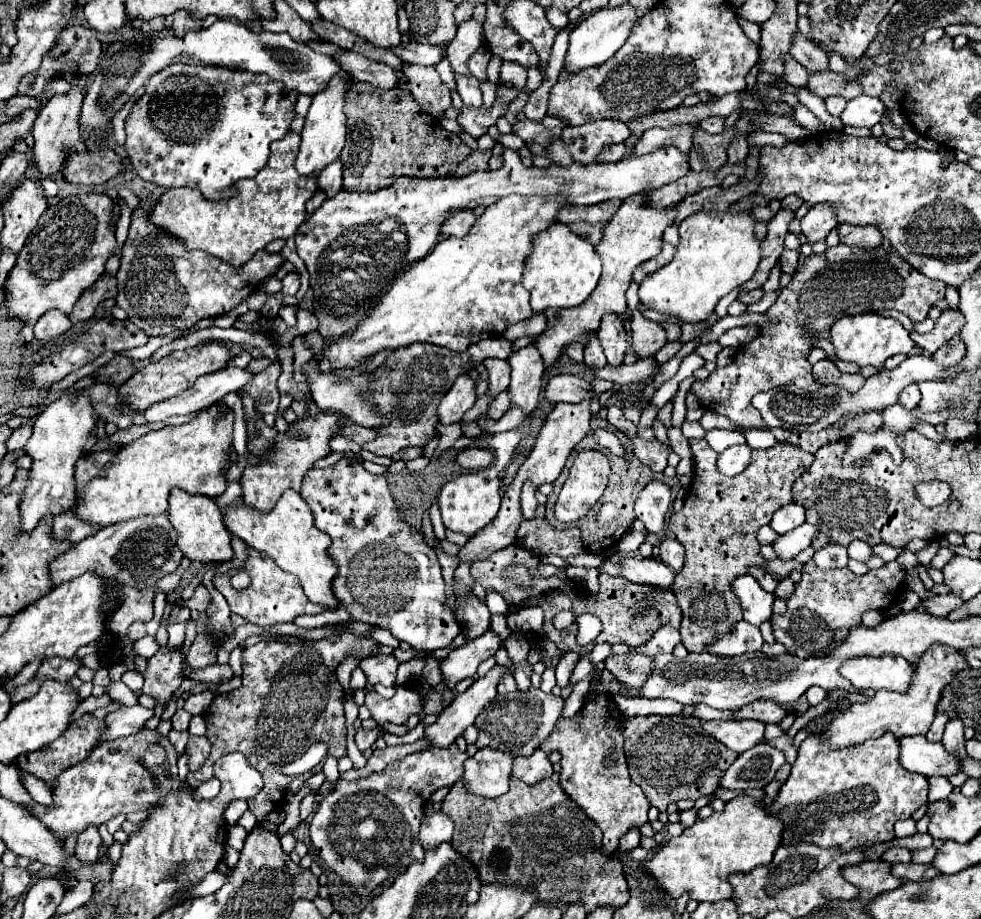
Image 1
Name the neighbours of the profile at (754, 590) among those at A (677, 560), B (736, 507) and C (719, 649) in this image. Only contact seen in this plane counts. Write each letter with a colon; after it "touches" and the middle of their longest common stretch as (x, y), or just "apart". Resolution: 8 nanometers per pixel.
A: apart
B: touches (735, 592)
C: touches (750, 623)

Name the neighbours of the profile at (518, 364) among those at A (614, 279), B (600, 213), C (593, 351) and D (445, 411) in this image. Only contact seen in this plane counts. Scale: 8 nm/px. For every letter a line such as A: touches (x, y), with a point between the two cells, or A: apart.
A: touches (540, 354)
B: apart
C: apart
D: apart

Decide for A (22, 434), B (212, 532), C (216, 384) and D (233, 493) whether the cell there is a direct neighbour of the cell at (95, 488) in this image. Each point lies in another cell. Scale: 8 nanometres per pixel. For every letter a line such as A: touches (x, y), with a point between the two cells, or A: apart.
A: apart
B: touches (187, 493)
C: touches (210, 406)
D: touches (222, 492)

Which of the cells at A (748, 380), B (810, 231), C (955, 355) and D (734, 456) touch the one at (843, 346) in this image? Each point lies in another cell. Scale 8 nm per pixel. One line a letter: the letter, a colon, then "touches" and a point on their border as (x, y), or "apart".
A: touches (847, 314)
B: apart
C: apart
D: apart

